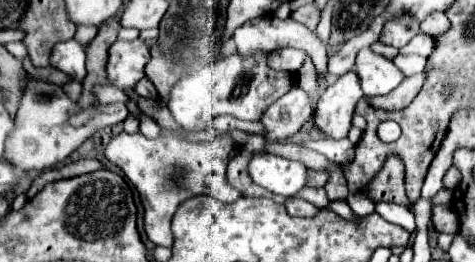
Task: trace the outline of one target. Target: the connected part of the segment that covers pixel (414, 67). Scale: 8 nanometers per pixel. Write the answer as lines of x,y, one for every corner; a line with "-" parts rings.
397,55
393,59
399,69
409,77
409,75
415,75
415,73
423,73
425,71
425,65
427,65
427,59
425,57
413,57
413,55

